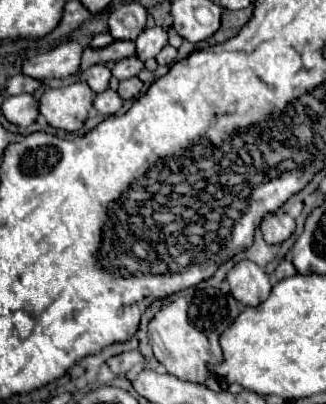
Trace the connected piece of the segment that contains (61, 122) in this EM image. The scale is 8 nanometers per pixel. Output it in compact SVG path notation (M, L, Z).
M85 83L49 89L39 99L39 111L47 123L67 133L79 131L93 107L95 93Z

